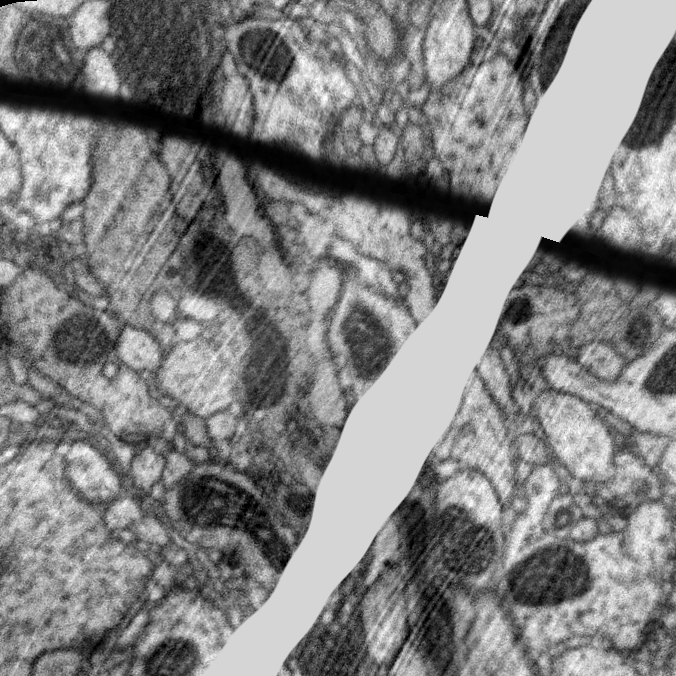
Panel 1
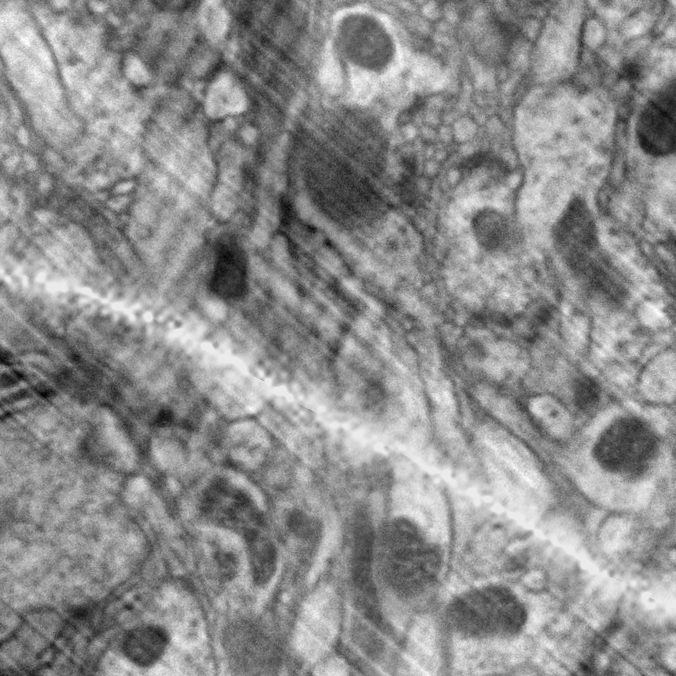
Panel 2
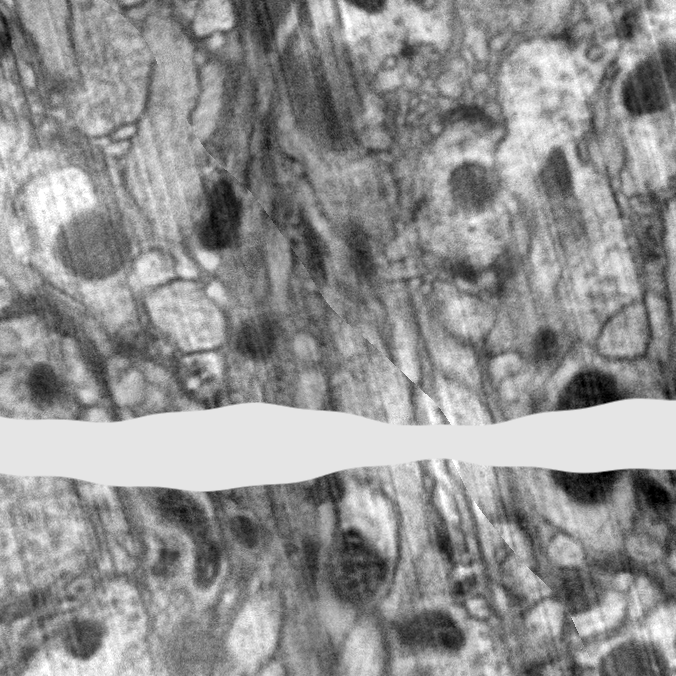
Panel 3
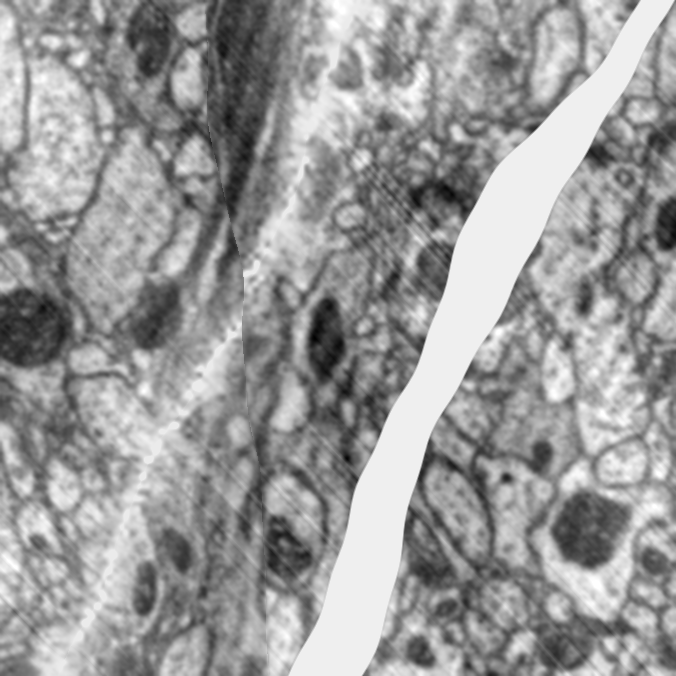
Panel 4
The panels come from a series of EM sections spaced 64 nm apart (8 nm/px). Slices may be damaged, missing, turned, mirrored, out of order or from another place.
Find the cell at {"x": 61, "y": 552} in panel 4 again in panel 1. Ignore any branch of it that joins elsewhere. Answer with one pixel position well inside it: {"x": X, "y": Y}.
{"x": 123, "y": 512}

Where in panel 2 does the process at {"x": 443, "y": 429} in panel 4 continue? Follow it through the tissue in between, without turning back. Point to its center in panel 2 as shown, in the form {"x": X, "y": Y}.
{"x": 625, "y": 458}

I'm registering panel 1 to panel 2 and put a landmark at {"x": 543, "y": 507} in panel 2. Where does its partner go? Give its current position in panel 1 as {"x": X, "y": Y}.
{"x": 602, "y": 451}

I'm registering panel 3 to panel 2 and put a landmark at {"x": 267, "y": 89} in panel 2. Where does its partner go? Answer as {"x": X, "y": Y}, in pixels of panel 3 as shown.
{"x": 257, "y": 6}

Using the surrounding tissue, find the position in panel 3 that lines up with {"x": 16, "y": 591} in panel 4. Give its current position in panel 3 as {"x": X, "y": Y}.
{"x": 78, "y": 555}

